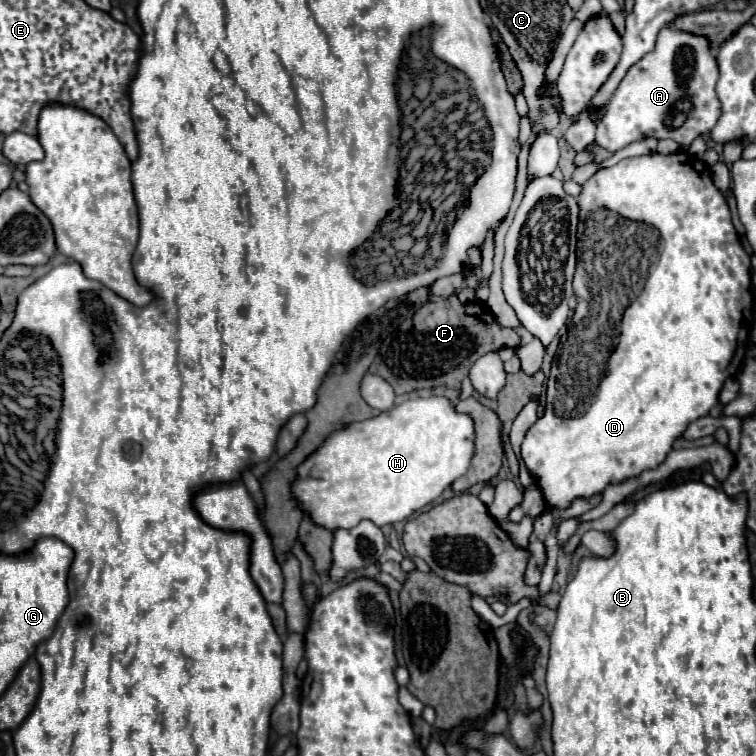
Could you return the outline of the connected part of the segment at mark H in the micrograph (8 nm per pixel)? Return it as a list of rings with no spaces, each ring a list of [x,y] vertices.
[[[416,397],[380,413],[378,417],[350,423],[328,435],[328,439],[320,445],[320,451],[308,455],[308,459],[304,459],[304,463],[296,469],[292,497],[300,511],[312,515],[312,519],[316,519],[320,527],[328,527],[328,531],[352,529],[364,519],[376,523],[378,527],[392,525],[408,519],[412,511],[422,509],[440,497],[454,479],[468,471],[472,453],[474,425],[470,415],[456,413],[444,397]]]

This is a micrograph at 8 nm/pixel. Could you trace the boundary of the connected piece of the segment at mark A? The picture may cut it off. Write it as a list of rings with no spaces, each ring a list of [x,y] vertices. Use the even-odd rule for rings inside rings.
[[[674,27],[660,29],[654,51],[628,69],[608,101],[606,115],[596,129],[596,143],[602,149],[618,151],[642,137],[656,137],[674,139],[682,151],[688,151],[692,141],[706,135],[720,119],[716,81],[716,55],[708,37],[688,35],[688,31],[676,31]]]

